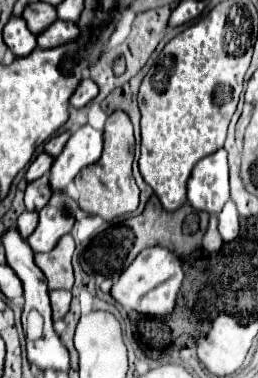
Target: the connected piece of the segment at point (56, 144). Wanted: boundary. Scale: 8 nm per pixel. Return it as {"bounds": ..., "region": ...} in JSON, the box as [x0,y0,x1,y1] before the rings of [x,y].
{"bounds":[43,132,69,158],"region":[[[63,132],[63,134],[59,134],[59,136],[53,136],[53,138],[45,144],[45,150],[43,150],[43,152],[49,154],[51,158],[57,158],[57,156],[61,154],[67,138],[69,138],[69,132]]]}

